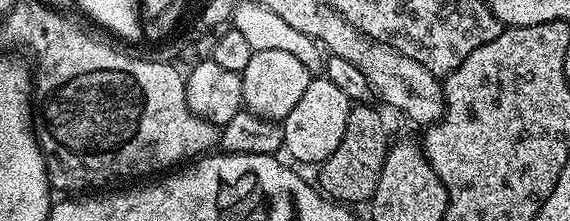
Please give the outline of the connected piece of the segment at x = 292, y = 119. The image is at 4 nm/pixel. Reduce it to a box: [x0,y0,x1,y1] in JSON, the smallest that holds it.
[281,75,352,167]

